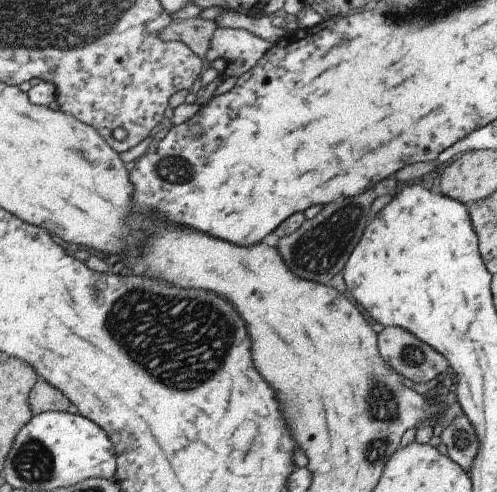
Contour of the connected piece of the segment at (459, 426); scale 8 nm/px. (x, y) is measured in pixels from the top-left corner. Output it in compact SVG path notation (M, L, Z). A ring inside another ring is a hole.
M464 415L454 418L443 428L440 437L447 456L467 474L478 449L478 440L469 419Z

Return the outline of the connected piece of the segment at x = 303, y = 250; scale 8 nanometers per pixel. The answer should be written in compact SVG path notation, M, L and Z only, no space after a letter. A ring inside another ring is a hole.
M391 176L391 178L377 182L373 188L365 190L359 196L337 198L337 202L325 204L315 218L305 220L295 232L277 240L275 246L277 246L277 252L281 254L285 266L299 278L305 278L311 282L321 282L321 284L329 282L335 274L342 272L345 261L363 234L367 220L373 216L369 212L371 202L381 194L391 194L395 188L397 188L397 182Z

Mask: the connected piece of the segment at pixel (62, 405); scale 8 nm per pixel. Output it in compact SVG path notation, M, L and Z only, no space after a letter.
M39 376L28 392L28 403L33 416L43 411L65 411L70 402L59 389Z

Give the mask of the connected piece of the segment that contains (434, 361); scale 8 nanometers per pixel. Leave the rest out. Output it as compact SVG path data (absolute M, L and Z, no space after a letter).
M384 327L376 335L381 358L413 383L429 382L448 367L447 359L441 353L422 343L403 327Z

